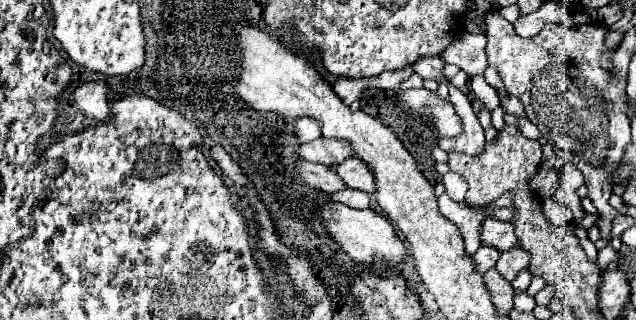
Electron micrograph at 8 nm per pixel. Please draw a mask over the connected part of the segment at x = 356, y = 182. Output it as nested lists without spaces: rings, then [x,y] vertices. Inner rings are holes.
[[[348,157],[340,165],[334,165],[338,175],[346,181],[352,189],[362,189],[366,193],[376,193],[376,181],[372,181],[372,169],[364,165],[358,157]]]

